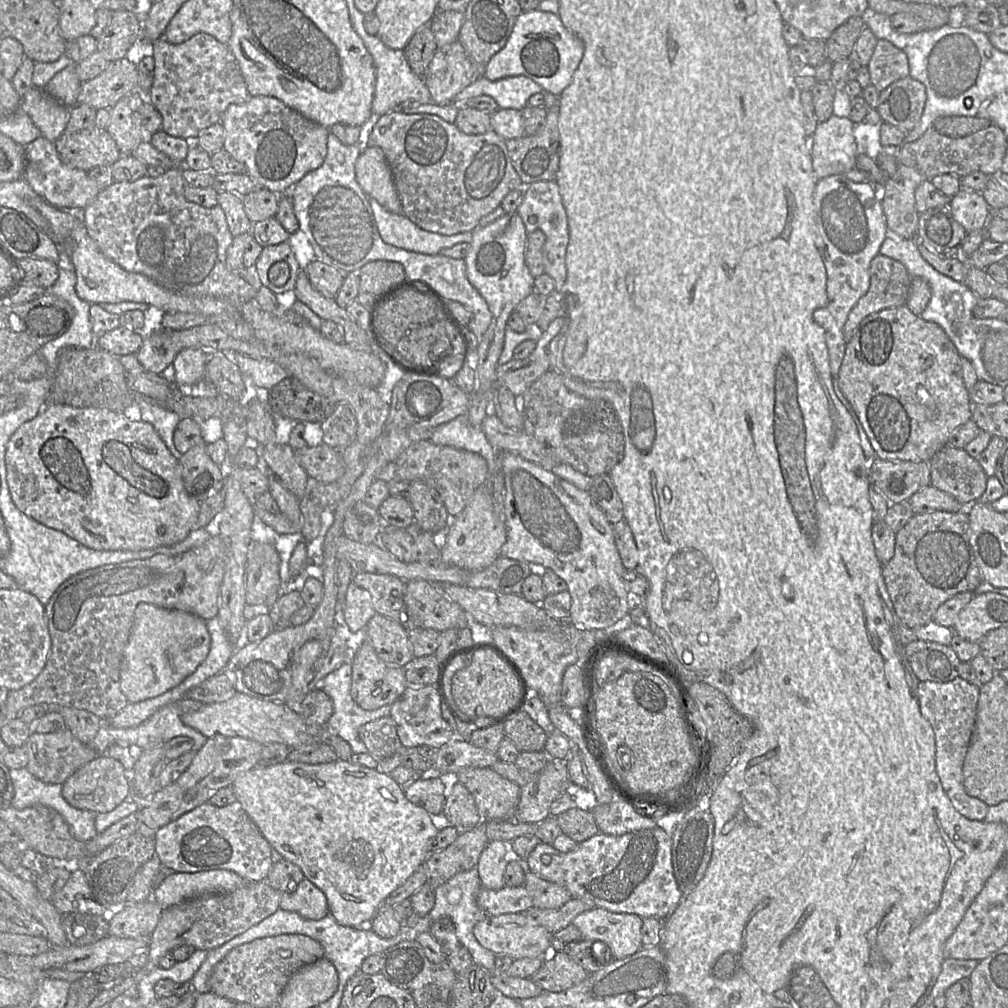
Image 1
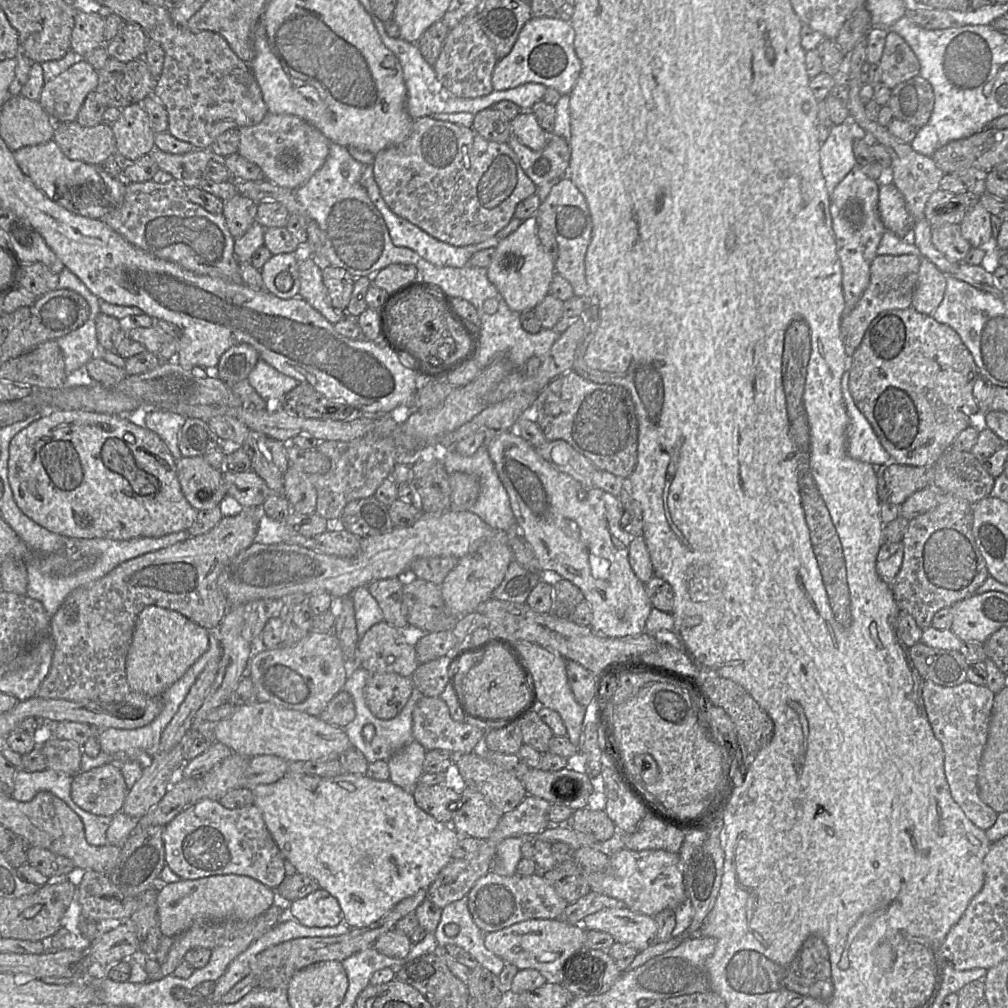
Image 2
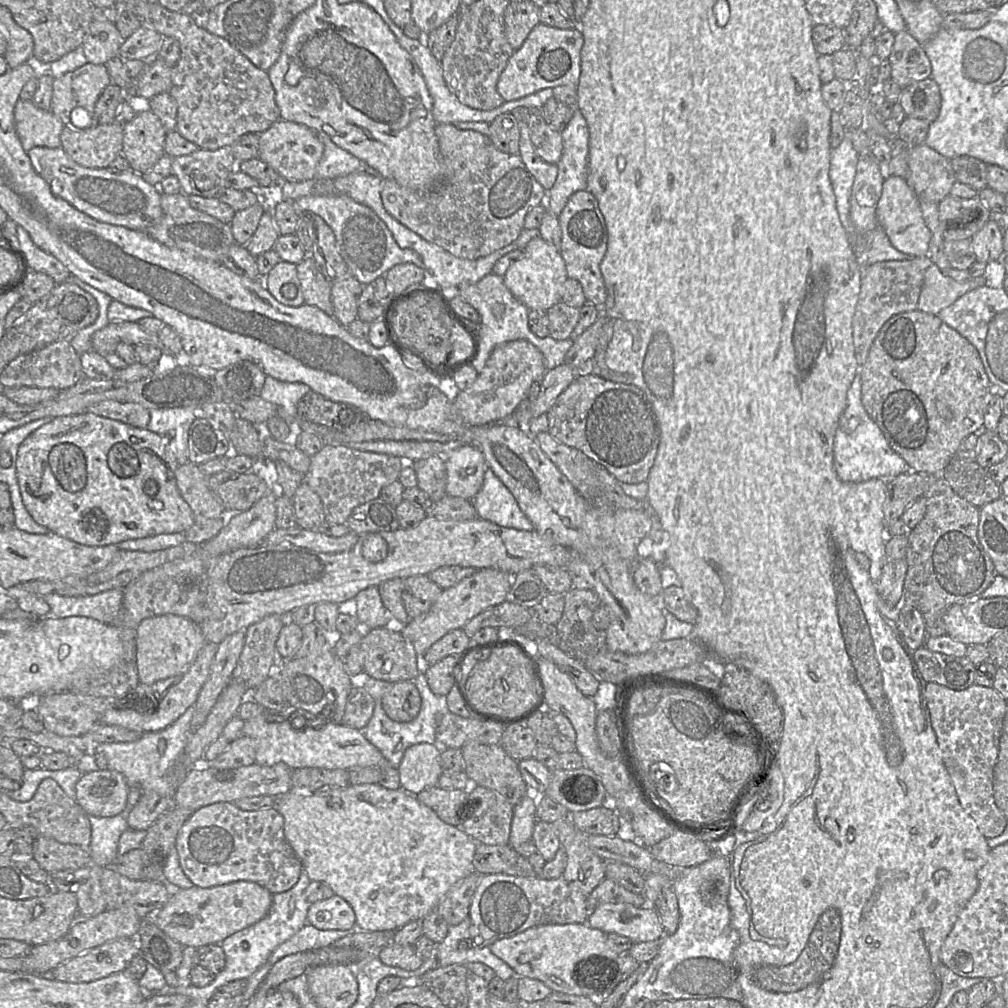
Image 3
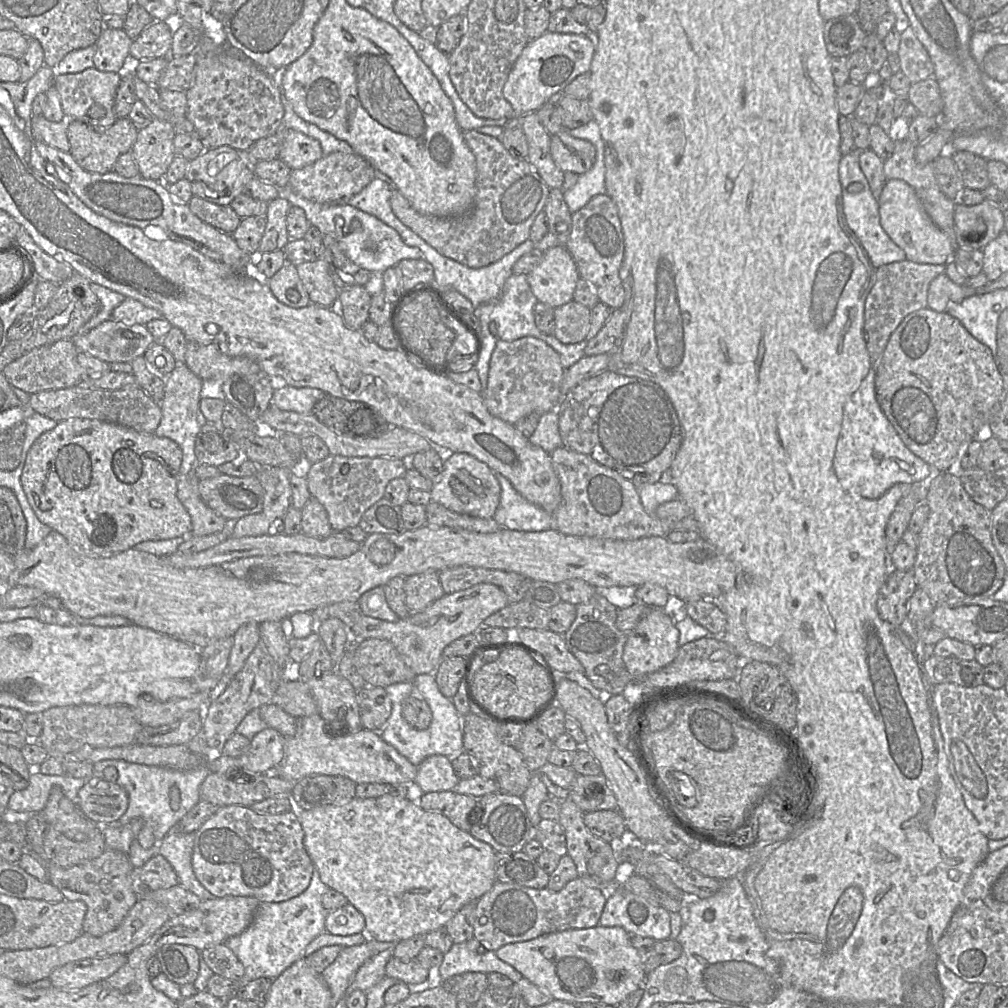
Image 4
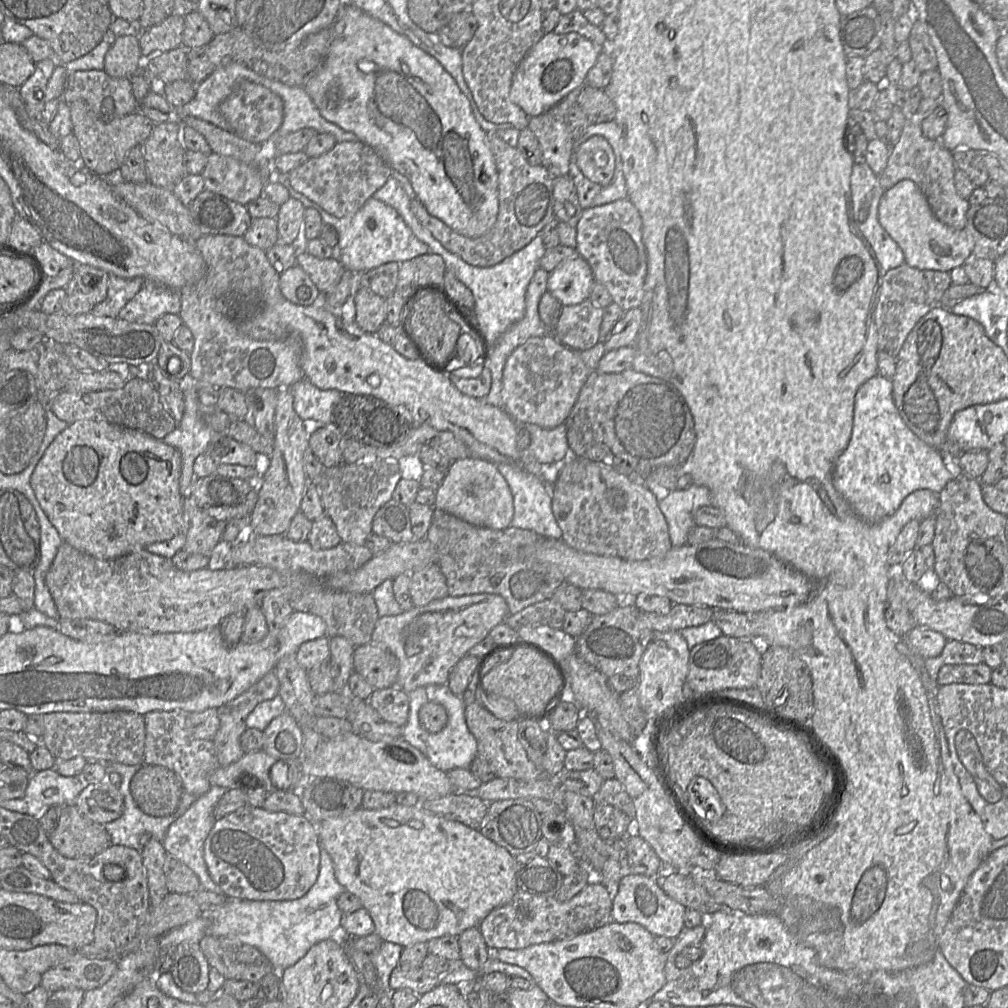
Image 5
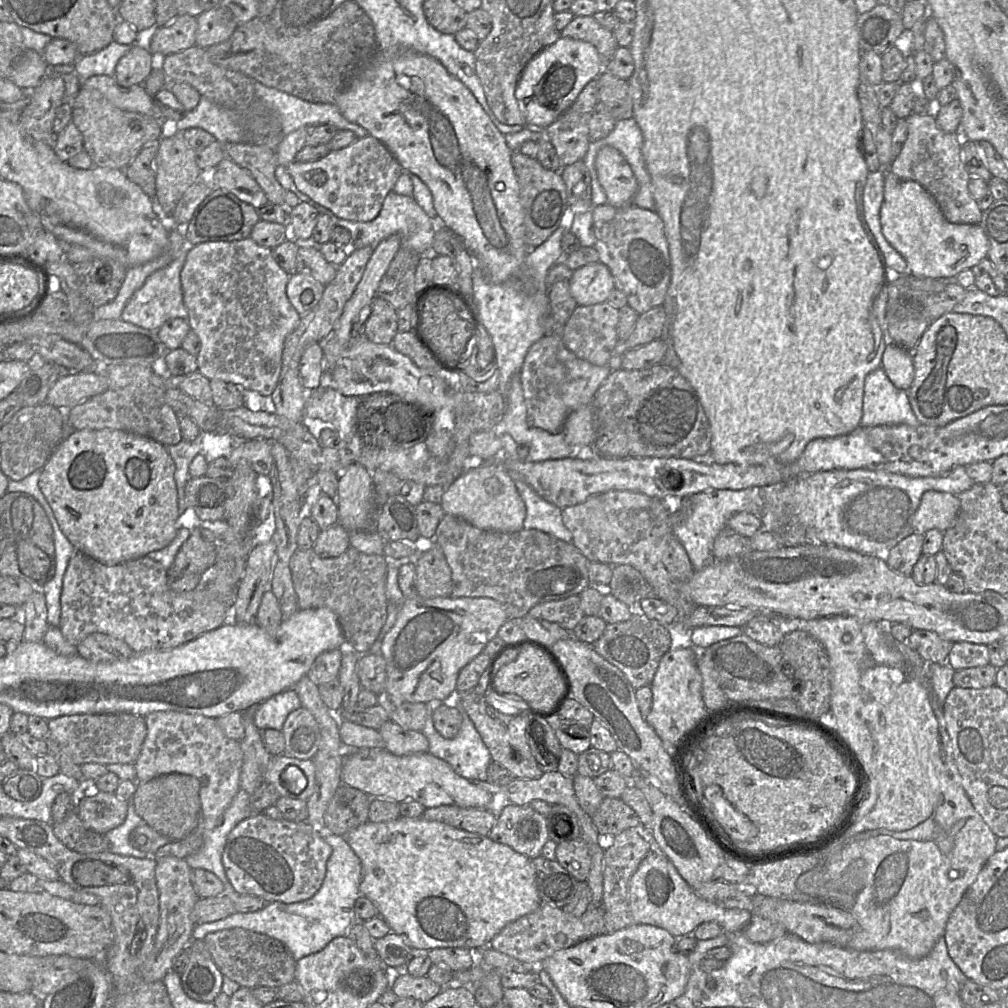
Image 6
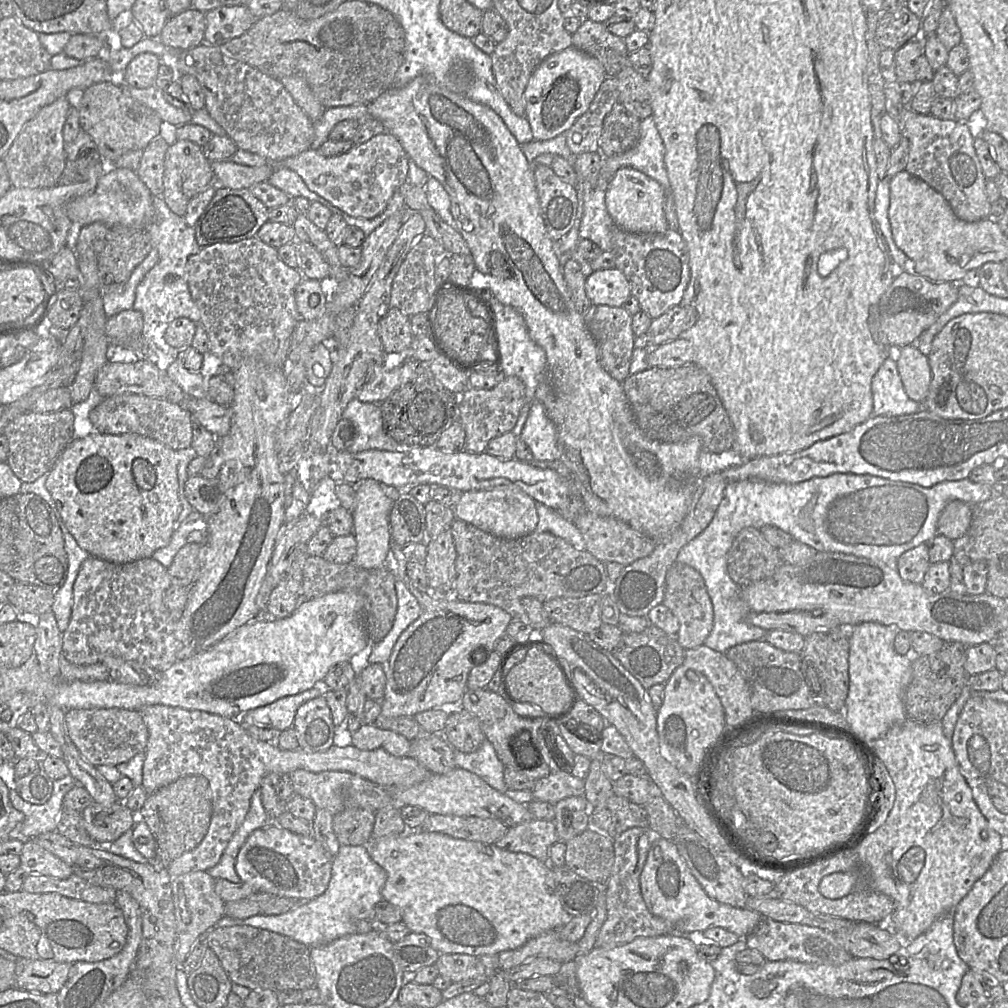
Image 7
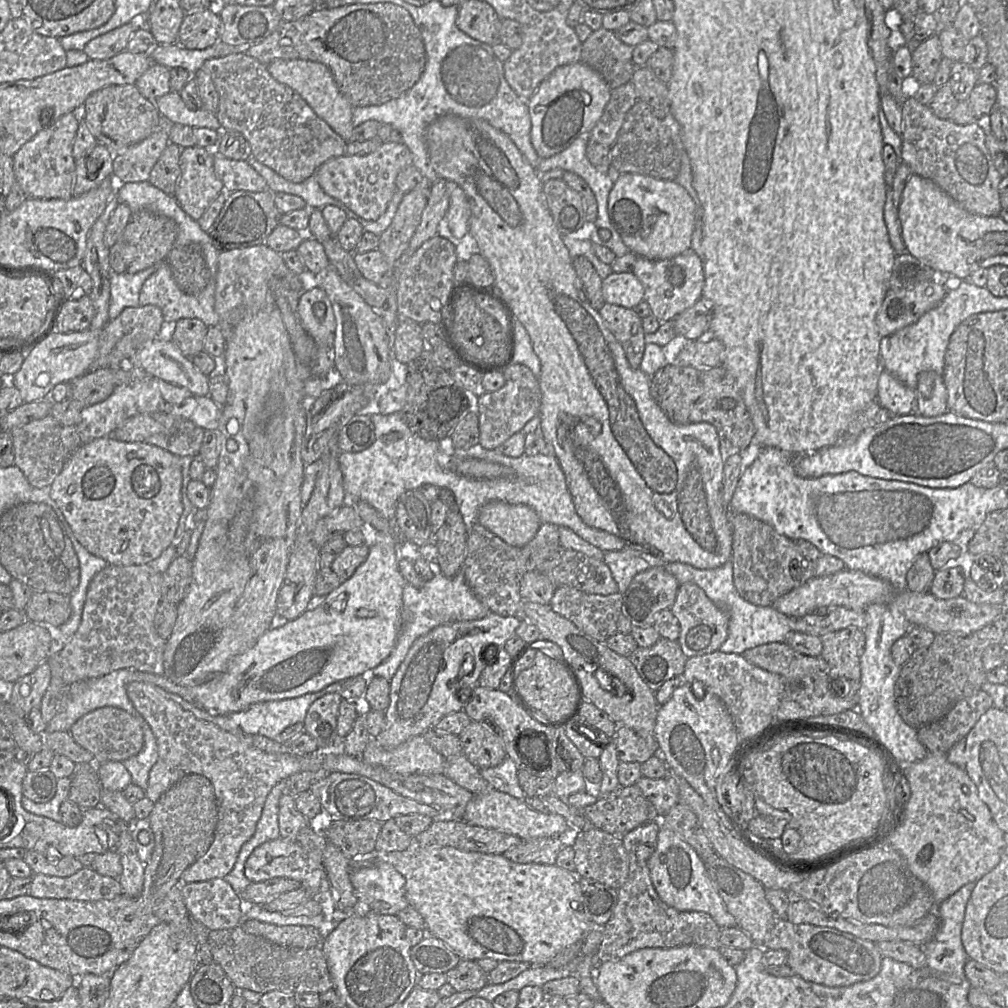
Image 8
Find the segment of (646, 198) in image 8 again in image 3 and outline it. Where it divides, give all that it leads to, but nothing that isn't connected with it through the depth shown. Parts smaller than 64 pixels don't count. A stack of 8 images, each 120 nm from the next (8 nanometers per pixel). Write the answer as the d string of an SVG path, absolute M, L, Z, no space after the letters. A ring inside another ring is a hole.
M546 122L531 126L531 141L536 153L551 164L558 164L562 156L563 140L561 132Z

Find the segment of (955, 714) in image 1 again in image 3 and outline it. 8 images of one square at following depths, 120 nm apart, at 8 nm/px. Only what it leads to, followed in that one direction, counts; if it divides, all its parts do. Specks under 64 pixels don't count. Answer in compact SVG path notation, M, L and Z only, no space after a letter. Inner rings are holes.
M926 683L924 696L943 763L953 782L962 808L976 822L978 829L986 839L1001 835L1006 827L1007 817L999 810L994 800L993 771L999 752L1007 700L993 687L975 684L964 690L953 690L937 683Z

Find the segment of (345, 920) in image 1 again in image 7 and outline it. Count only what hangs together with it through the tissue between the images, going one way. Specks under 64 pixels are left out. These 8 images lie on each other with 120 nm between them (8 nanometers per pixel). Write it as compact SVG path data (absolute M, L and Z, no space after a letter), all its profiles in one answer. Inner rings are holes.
M421 829L419 830L413 830L413 831L408 831L405 834L402 835L397 835L397 836L385 836L382 838L375 839L373 838L371 841L365 845L369 855L371 858L378 864L380 865L387 873L387 880L385 885L382 888L381 894L384 900L390 902L391 904L396 905L397 907L400 908L401 913L402 913L402 922L408 927L408 929L412 933L422 933L425 934L426 936L429 937L430 942L432 947L437 950L440 954L445 953L445 954L468 954L472 956L483 956L483 955L499 955L503 951L507 950L513 950L516 949L522 945L524 945L529 939L536 937L544 932L550 931L550 930L555 930L555 929L560 929L574 917L571 916L563 907L560 901L560 898L557 894L557 886L554 878L553 871L550 867L549 861L541 861L527 853L522 853L522 852L510 852L504 849L499 848L496 844L486 844L478 841L469 841L469 840L464 840L464 839L458 839L451 837L447 834L439 833L439 832L425 832Z

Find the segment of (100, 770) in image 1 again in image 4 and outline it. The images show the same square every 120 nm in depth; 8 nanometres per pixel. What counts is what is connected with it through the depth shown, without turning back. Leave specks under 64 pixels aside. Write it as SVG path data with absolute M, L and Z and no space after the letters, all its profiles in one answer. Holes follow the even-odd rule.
M92 776L79 790L77 805L96 825L107 825L118 821L125 814L128 795L116 782Z

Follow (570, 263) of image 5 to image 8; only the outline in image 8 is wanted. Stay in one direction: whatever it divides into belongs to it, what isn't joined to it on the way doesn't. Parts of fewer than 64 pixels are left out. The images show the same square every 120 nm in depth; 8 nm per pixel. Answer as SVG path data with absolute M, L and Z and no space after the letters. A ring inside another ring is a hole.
M613 272L602 280L602 294L607 304L633 309L644 300L644 287L632 272Z

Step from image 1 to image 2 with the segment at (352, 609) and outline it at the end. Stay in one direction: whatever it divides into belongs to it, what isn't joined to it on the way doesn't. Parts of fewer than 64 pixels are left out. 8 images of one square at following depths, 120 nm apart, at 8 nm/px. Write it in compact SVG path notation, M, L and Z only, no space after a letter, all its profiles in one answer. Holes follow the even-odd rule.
M367 586L358 587L352 593L357 634L362 638L375 624L384 621L382 610Z

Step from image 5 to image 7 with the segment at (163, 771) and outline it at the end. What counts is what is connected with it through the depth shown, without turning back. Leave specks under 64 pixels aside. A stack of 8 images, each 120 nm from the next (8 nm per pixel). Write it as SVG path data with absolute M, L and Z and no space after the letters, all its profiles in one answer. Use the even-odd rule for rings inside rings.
M186 775L149 794L137 817L149 827L156 843L155 856L148 862L158 868L167 866L204 838L212 815L208 780L200 775Z

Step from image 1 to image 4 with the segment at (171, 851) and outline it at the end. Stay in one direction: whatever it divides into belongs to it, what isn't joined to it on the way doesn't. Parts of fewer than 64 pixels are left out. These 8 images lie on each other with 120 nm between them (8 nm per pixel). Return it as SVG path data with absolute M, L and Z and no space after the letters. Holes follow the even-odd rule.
M246 806L220 807L195 833L194 874L214 897L248 896L260 903L283 902L309 886L314 864L304 847L304 831L292 811L260 814Z

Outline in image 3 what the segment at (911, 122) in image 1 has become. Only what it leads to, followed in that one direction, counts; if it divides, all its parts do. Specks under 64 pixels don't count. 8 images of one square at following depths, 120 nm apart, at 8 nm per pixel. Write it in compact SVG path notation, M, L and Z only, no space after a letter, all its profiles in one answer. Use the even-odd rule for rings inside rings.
M930 77L902 88L898 102L906 116L934 121L940 112L941 94L938 84Z

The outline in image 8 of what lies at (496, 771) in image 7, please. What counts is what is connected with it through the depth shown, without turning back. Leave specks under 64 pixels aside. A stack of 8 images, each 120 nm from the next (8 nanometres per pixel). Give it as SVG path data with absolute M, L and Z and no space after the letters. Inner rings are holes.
M508 756L495 767L480 769L480 773L494 789L517 799L528 797L519 785L518 767Z

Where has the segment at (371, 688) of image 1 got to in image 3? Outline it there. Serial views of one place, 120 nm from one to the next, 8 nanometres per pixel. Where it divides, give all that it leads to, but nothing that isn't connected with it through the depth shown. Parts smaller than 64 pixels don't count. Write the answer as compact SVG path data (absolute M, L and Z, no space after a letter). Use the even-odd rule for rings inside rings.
M413 681L393 683L383 696L382 707L386 715L395 722L411 722L420 712L422 699Z

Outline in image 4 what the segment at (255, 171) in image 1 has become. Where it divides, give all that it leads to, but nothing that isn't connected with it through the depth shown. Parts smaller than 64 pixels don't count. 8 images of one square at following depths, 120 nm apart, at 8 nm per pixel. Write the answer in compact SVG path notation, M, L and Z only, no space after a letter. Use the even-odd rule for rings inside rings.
M281 130L283 144L278 159L292 170L303 168L319 160L324 154L320 142L302 132Z

